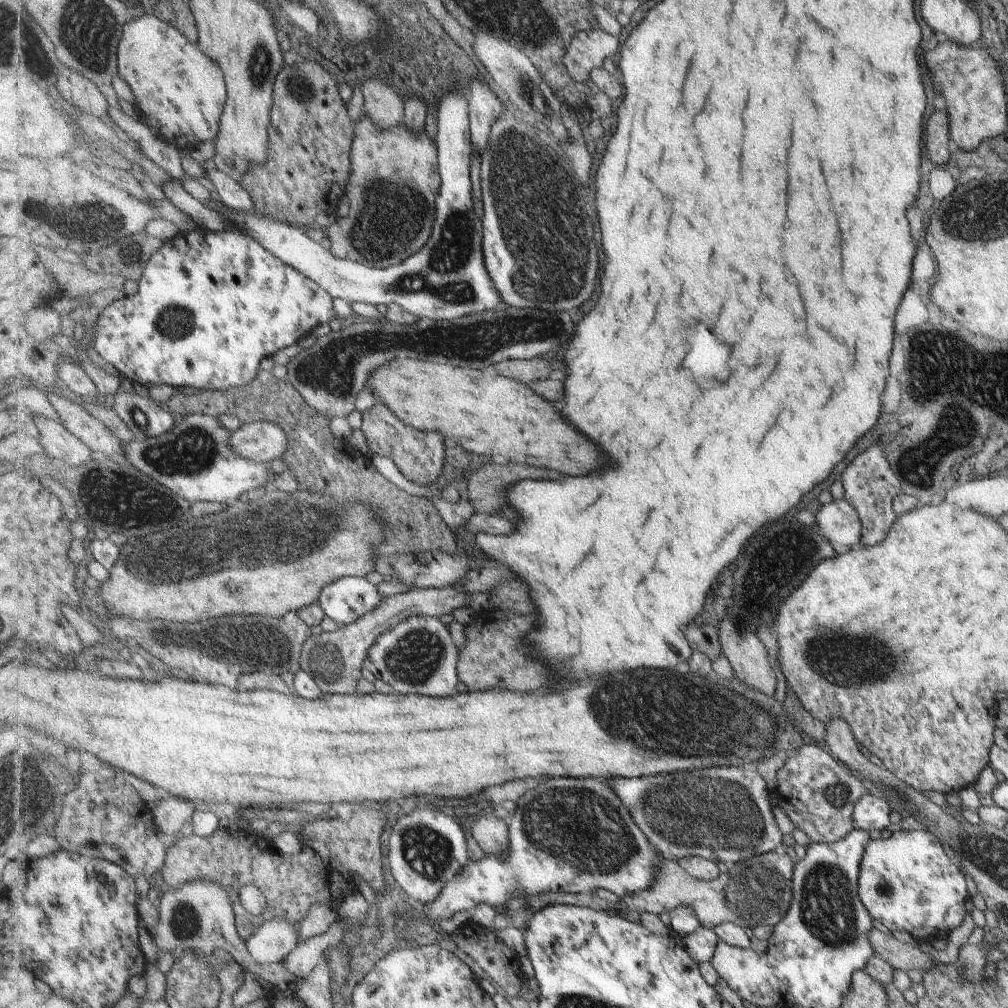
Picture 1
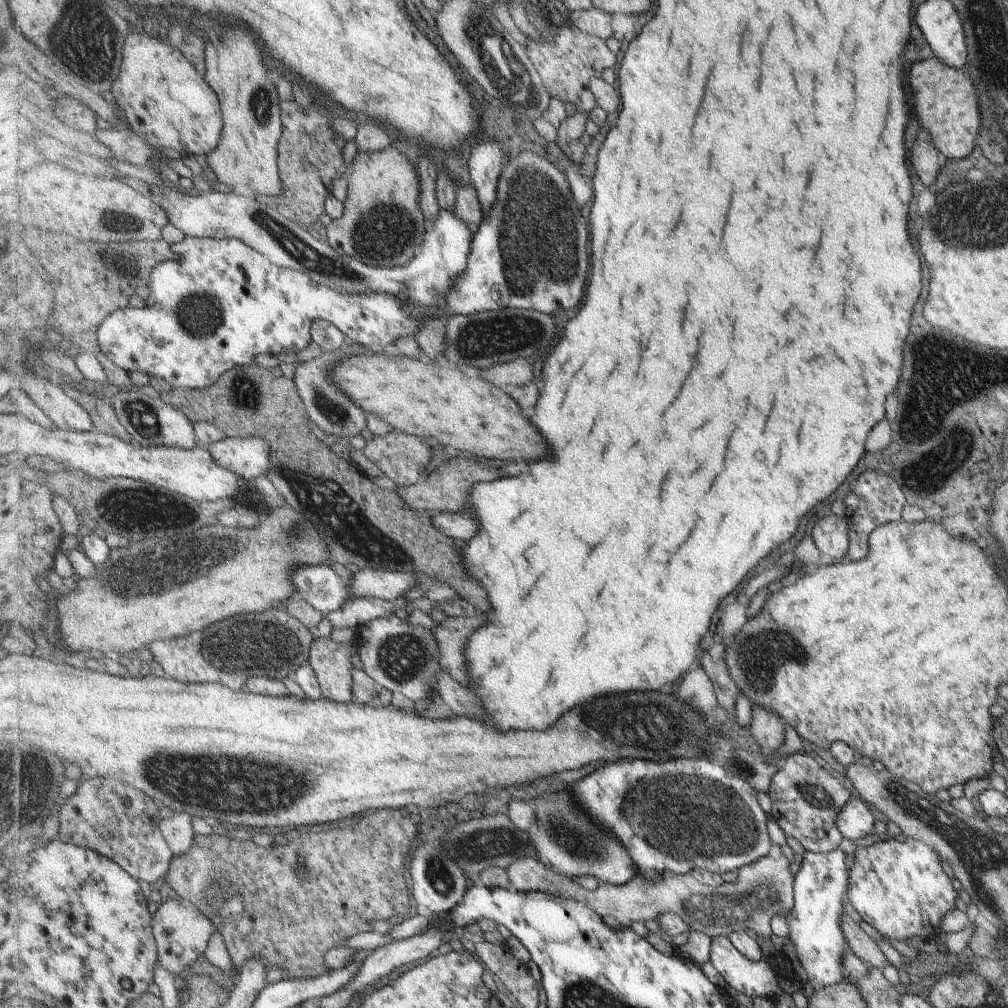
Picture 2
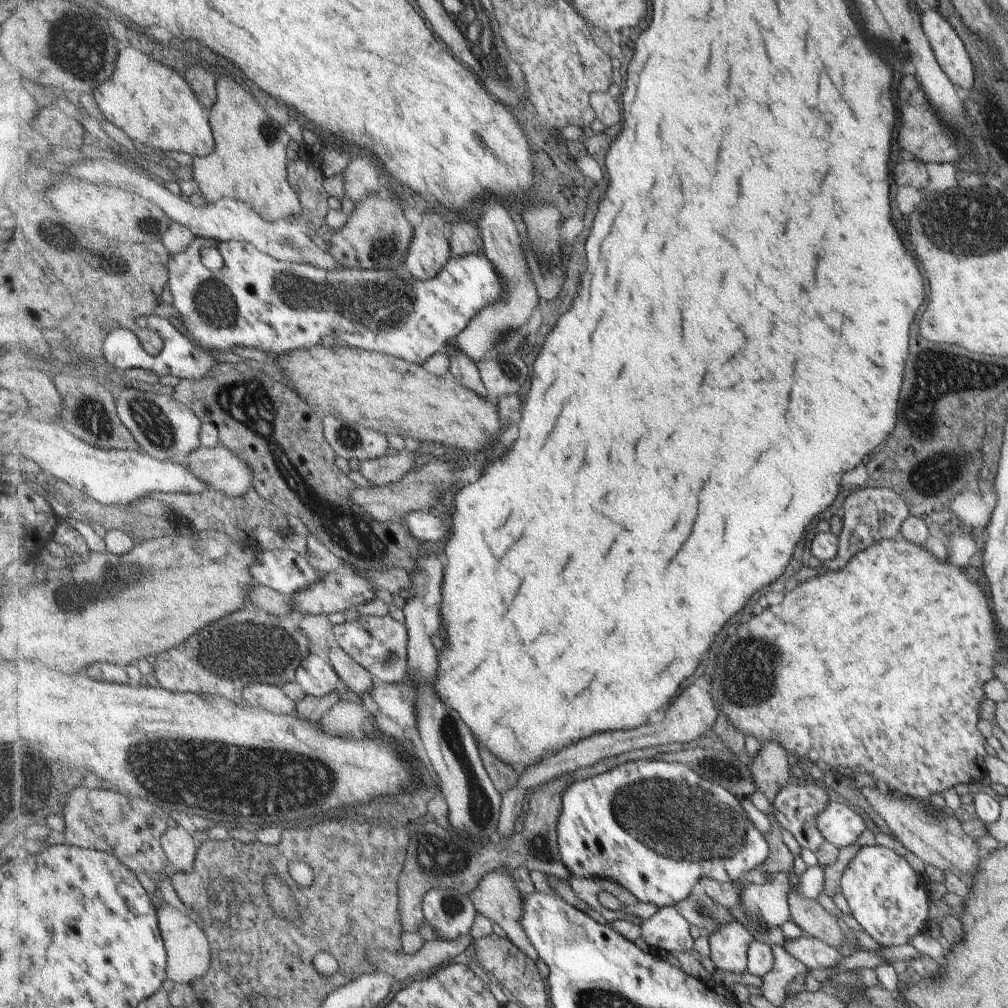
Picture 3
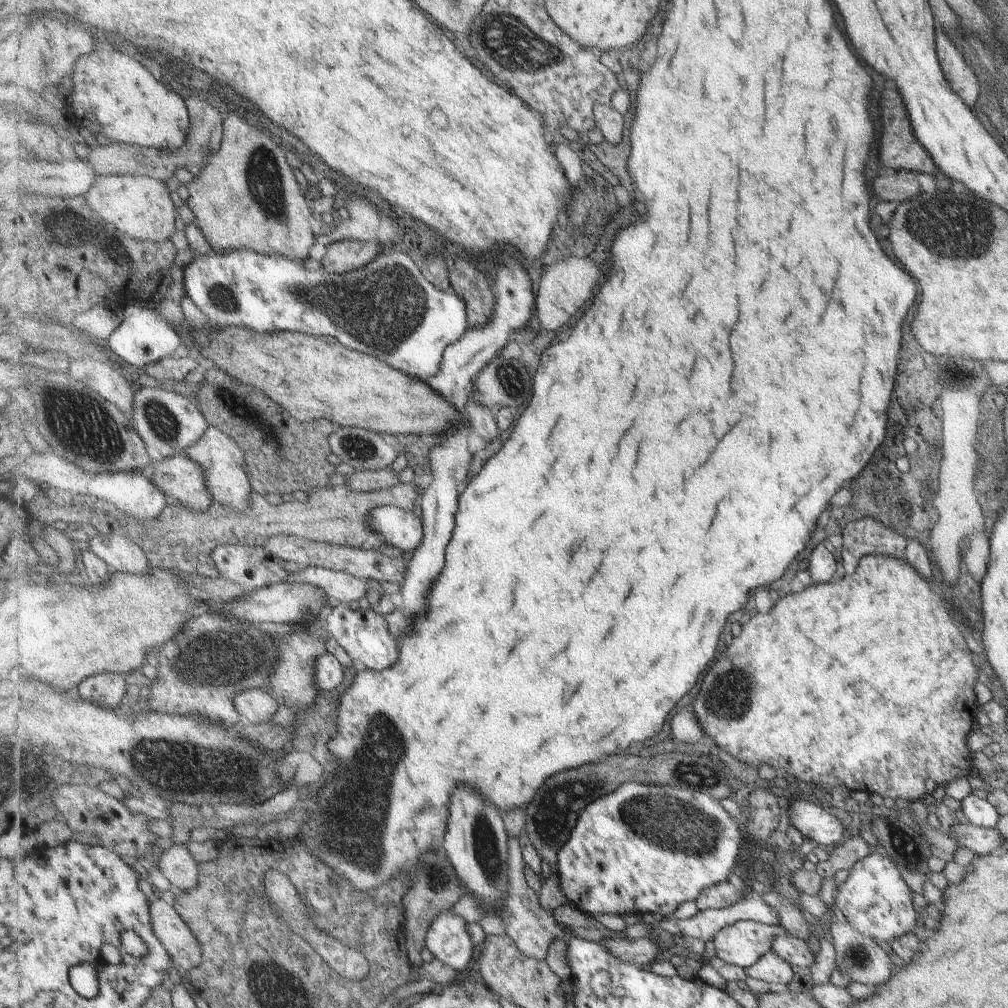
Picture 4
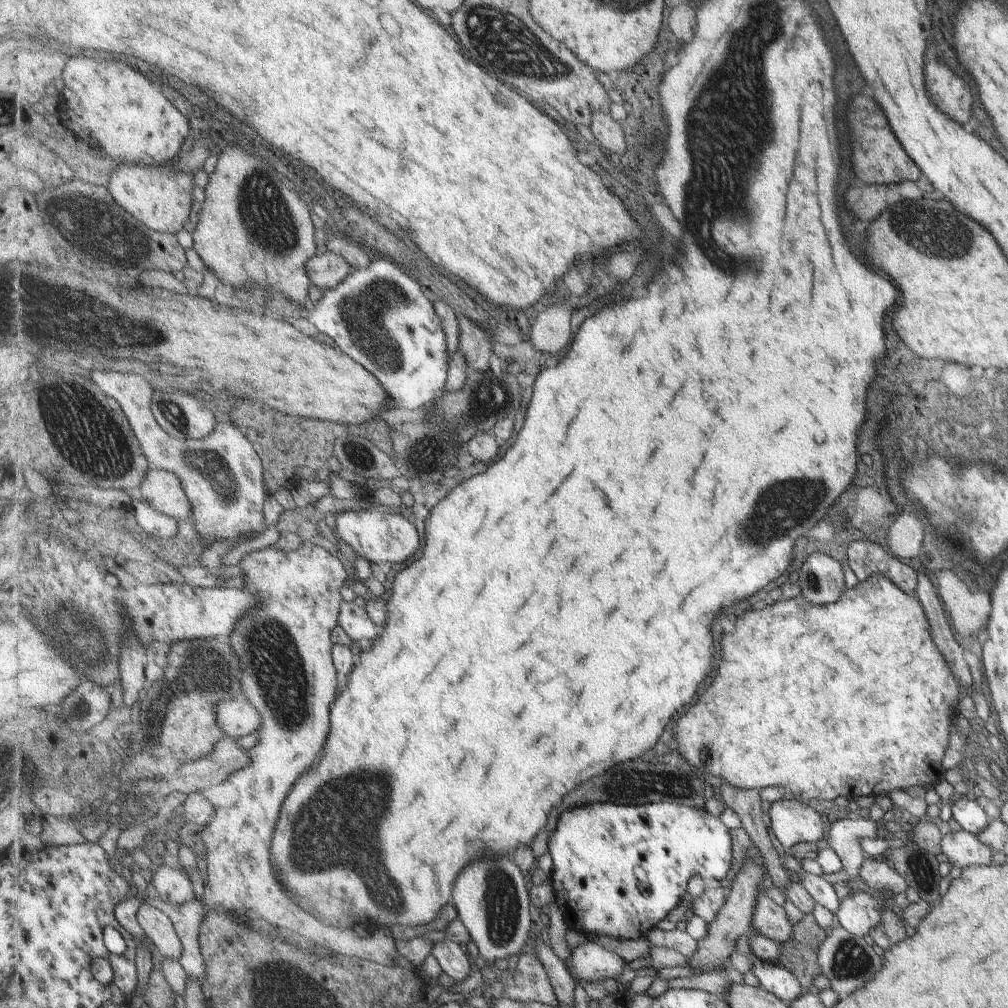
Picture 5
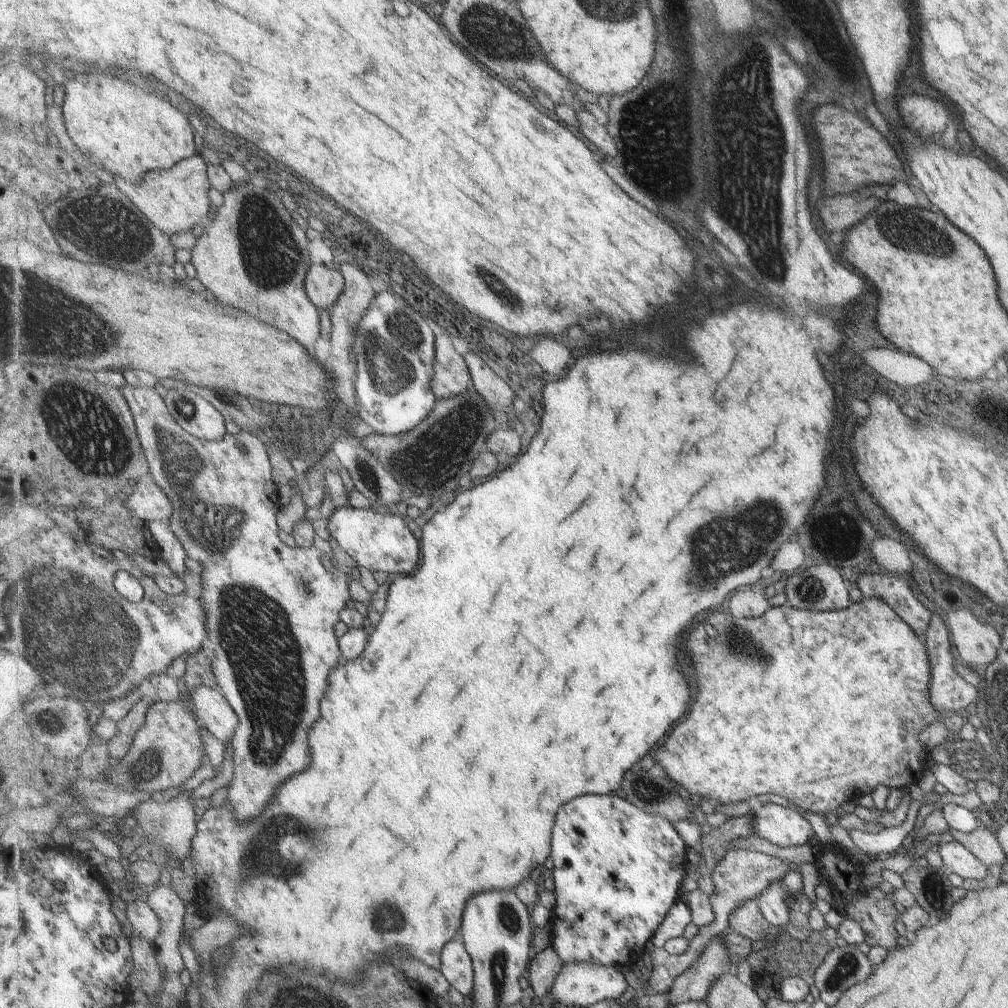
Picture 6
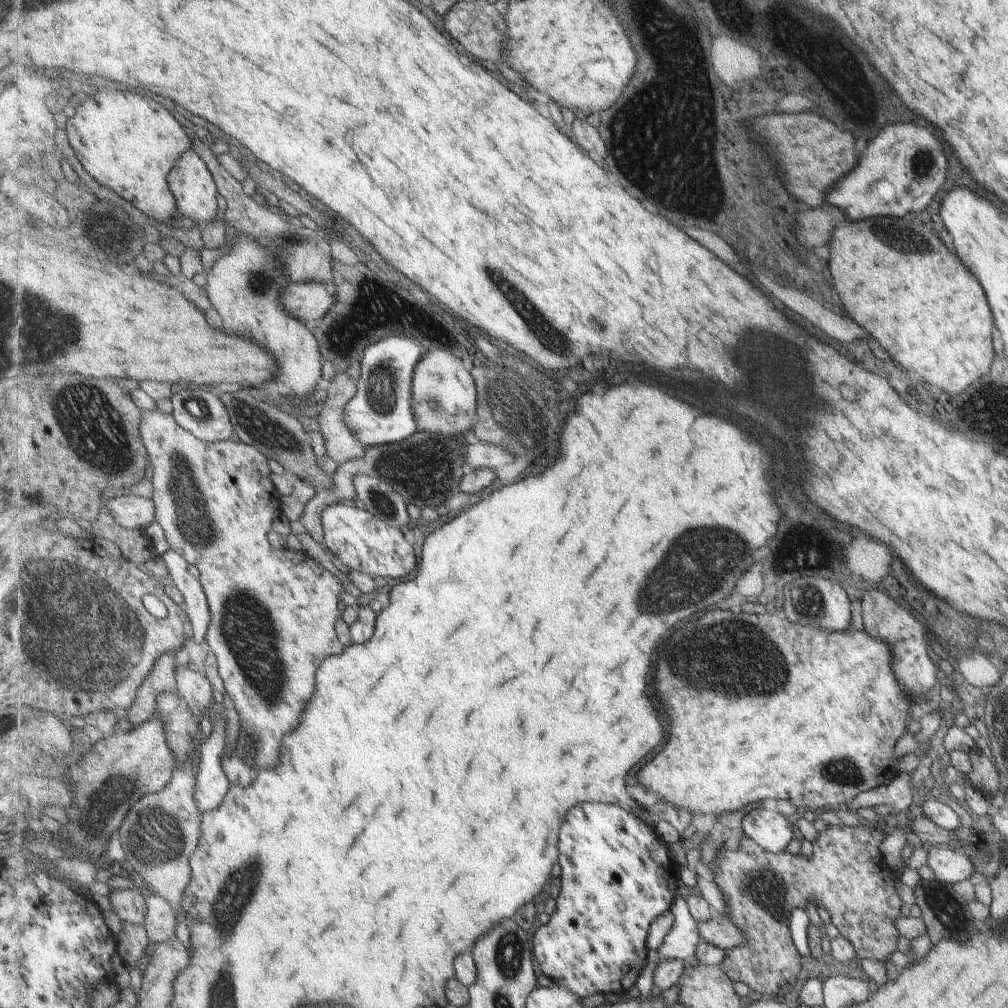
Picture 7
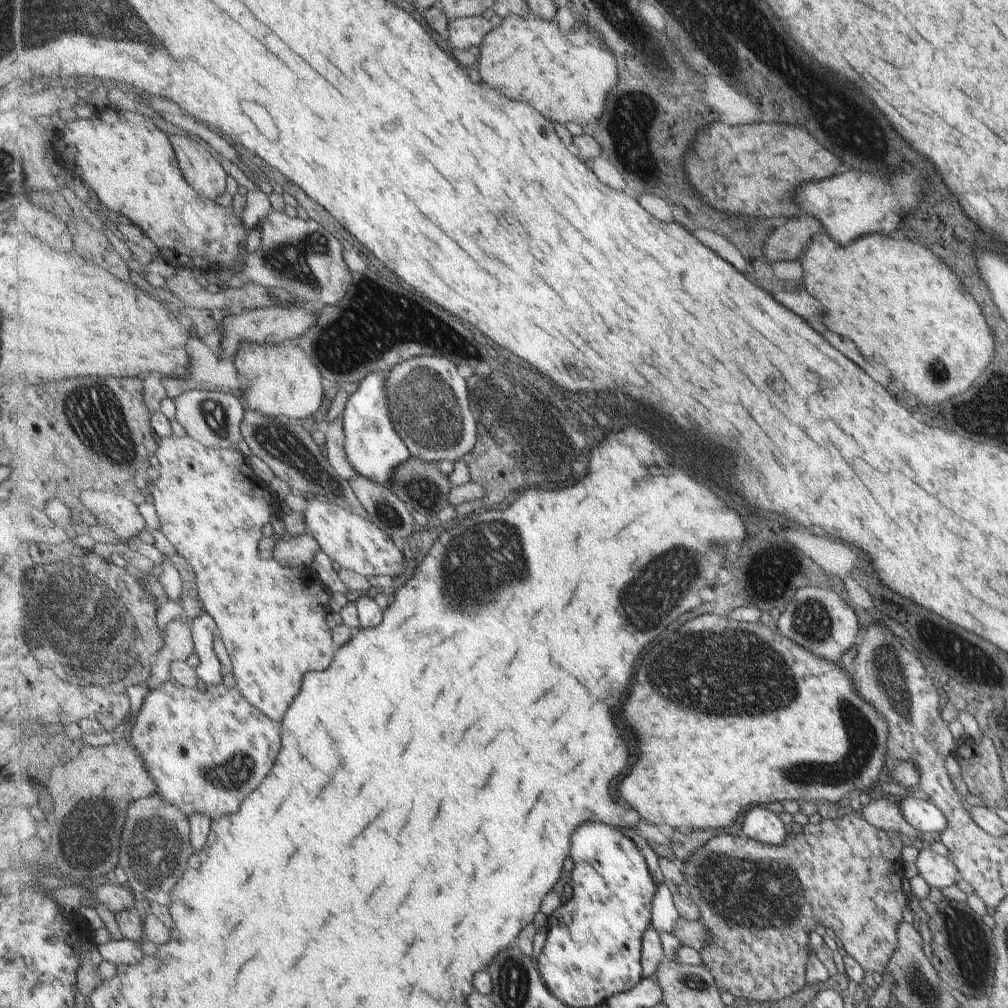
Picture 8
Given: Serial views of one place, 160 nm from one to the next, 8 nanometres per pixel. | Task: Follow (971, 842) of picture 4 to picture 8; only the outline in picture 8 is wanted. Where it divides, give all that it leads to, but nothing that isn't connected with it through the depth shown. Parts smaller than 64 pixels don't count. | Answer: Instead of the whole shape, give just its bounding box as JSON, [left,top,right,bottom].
[915,845,958,890]

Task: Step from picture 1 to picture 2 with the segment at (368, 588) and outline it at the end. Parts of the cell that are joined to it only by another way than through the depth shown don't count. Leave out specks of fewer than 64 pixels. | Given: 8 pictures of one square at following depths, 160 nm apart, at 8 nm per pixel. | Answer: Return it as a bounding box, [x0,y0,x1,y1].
[291,563,354,614]

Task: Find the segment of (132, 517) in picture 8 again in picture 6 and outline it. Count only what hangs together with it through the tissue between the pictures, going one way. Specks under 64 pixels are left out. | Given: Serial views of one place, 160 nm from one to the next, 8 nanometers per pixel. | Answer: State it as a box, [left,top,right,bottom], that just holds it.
[125,475,173,523]

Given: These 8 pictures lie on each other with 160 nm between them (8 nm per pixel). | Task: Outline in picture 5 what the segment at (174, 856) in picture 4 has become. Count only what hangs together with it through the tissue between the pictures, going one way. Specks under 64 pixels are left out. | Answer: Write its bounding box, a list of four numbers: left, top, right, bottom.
[149,860,194,906]

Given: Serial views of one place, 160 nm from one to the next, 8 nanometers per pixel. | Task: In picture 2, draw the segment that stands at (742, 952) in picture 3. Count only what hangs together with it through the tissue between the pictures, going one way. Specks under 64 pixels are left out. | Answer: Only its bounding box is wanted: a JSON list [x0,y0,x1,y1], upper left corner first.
[709,936,793,1001]

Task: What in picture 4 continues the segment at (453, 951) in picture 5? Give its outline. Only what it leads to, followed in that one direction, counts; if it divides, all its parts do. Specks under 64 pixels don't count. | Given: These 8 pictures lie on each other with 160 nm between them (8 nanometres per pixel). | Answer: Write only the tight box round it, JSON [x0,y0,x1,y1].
[427,907,475,975]

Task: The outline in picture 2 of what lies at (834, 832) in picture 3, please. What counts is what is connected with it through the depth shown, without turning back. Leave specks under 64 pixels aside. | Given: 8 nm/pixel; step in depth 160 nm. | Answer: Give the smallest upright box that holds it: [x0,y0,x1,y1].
[835,798,874,841]

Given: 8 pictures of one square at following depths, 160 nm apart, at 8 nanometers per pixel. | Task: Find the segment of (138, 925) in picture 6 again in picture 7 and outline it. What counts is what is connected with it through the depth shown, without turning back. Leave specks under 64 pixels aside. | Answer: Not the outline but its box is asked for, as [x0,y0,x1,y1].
[109,888,148,924]

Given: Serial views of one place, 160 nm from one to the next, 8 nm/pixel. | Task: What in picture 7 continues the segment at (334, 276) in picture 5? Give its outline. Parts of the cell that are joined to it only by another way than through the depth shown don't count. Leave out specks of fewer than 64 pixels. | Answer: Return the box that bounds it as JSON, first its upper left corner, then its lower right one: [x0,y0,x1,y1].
[282,281,336,326]

